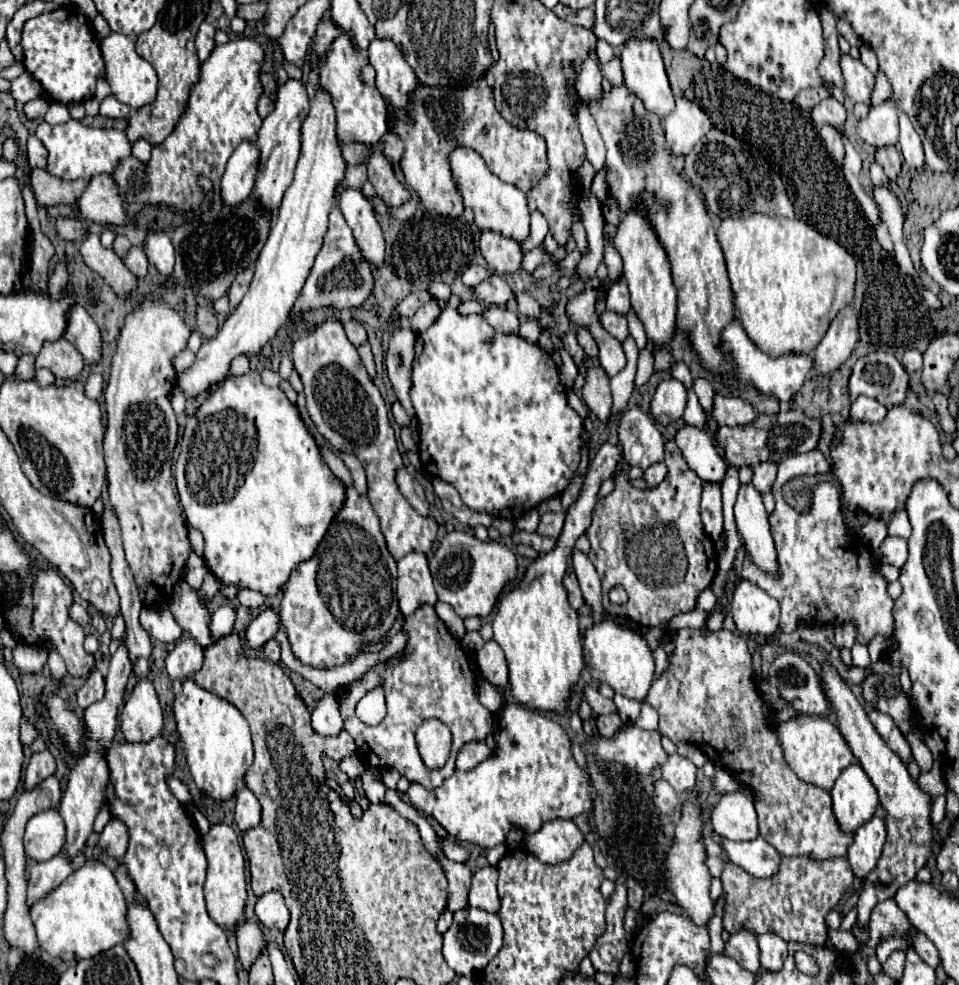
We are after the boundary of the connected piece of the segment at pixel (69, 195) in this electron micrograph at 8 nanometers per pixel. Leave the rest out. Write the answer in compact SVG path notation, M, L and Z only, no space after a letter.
M35 168L31 174L33 174L31 182L33 182L35 198L43 206L49 204L75 206L75 200L79 198L81 190L87 186L83 180L57 180L57 176L41 168Z

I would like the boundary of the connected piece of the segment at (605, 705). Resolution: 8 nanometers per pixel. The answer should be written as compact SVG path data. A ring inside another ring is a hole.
M587 686L587 688L583 688L583 696L587 698L587 702L589 702L591 710L593 710L593 716L601 716L601 714L613 714L613 712L617 712L615 702L609 700L609 698L603 698L603 696L599 694L599 690L593 690L593 688Z

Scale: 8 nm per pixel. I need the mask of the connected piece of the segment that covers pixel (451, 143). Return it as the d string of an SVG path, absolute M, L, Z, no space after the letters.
M485 78L467 88L419 86L411 98L411 114L397 114L391 130L399 134L405 144L405 154L399 162L405 174L405 184L419 194L423 206L431 214L451 218L463 214L463 200L447 164L449 152L457 146L485 148L485 164L497 174L497 178L523 192L529 192L549 168L545 140L531 130L513 128L499 116L493 92Z

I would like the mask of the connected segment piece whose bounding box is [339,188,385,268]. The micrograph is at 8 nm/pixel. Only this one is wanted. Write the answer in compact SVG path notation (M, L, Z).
M343 188L339 196L339 208L345 216L345 222L355 234L355 240L365 256L365 260L373 262L377 268L383 264L385 240L381 226L375 218L375 210L371 202L361 194L361 190Z

